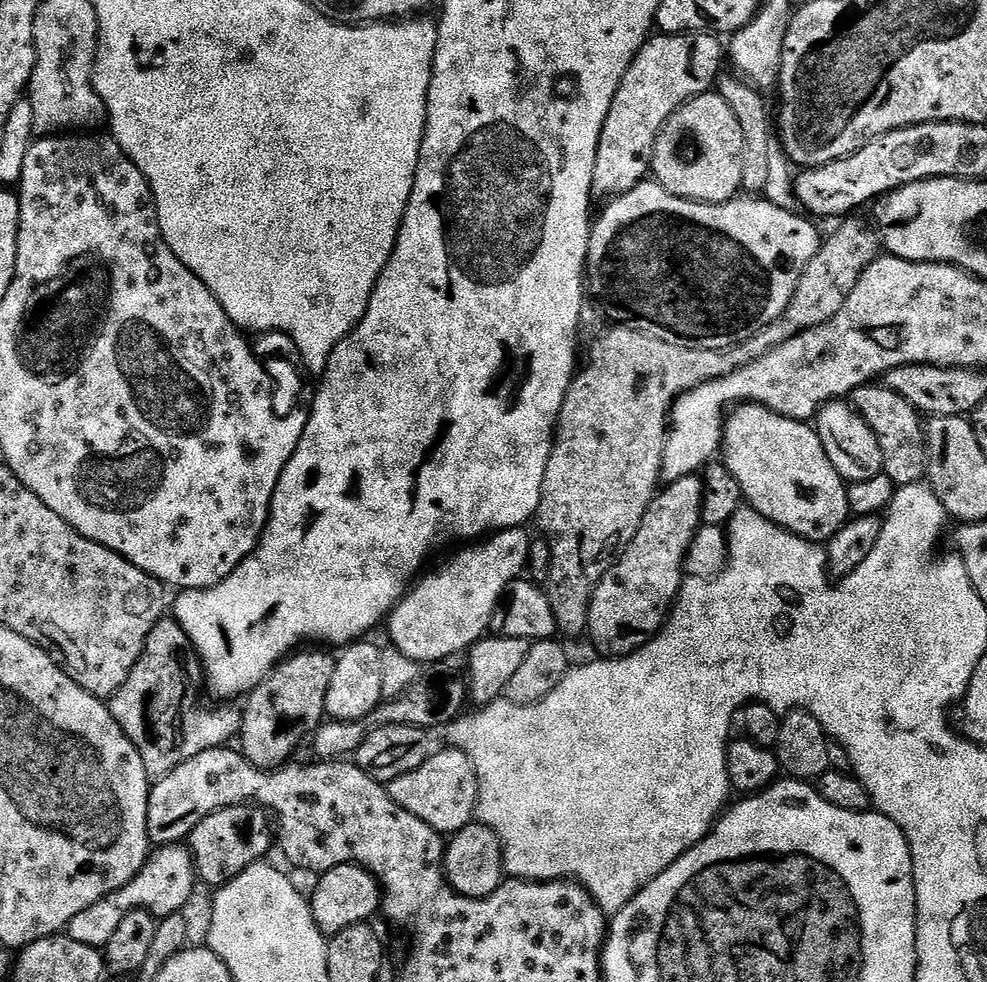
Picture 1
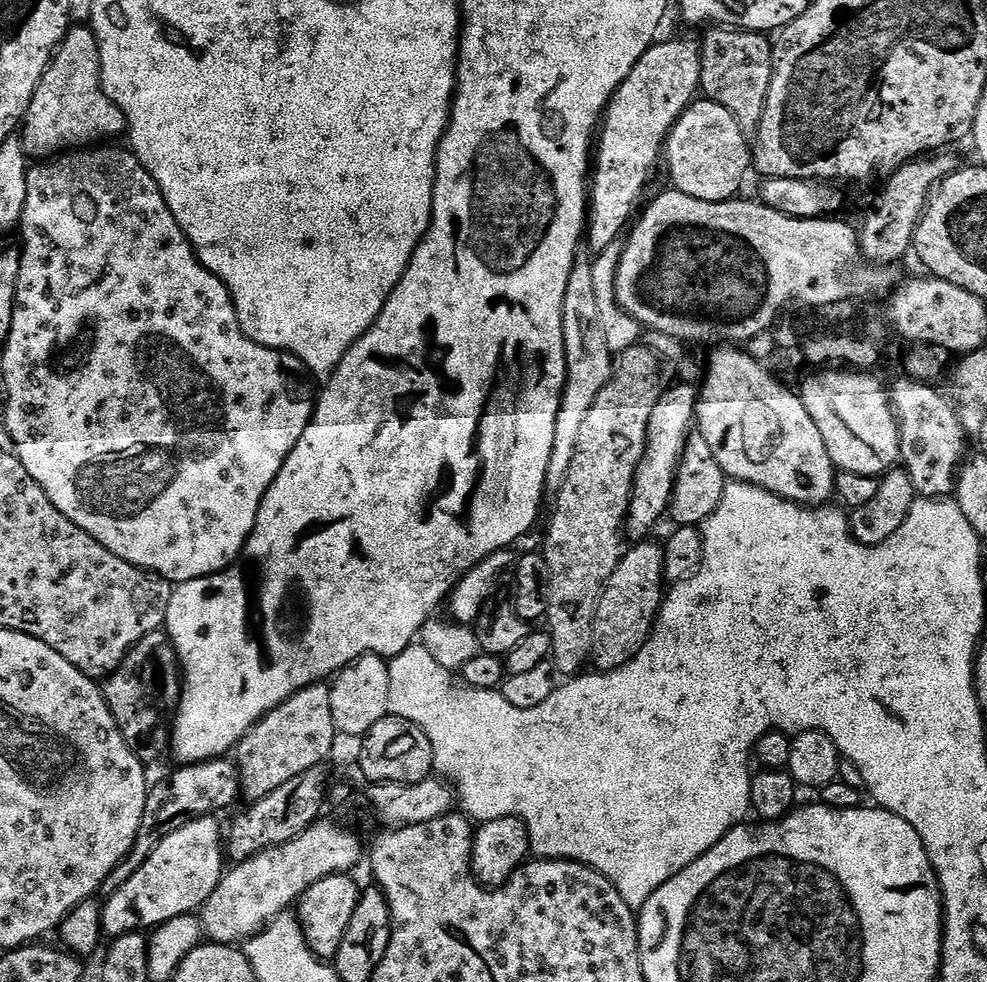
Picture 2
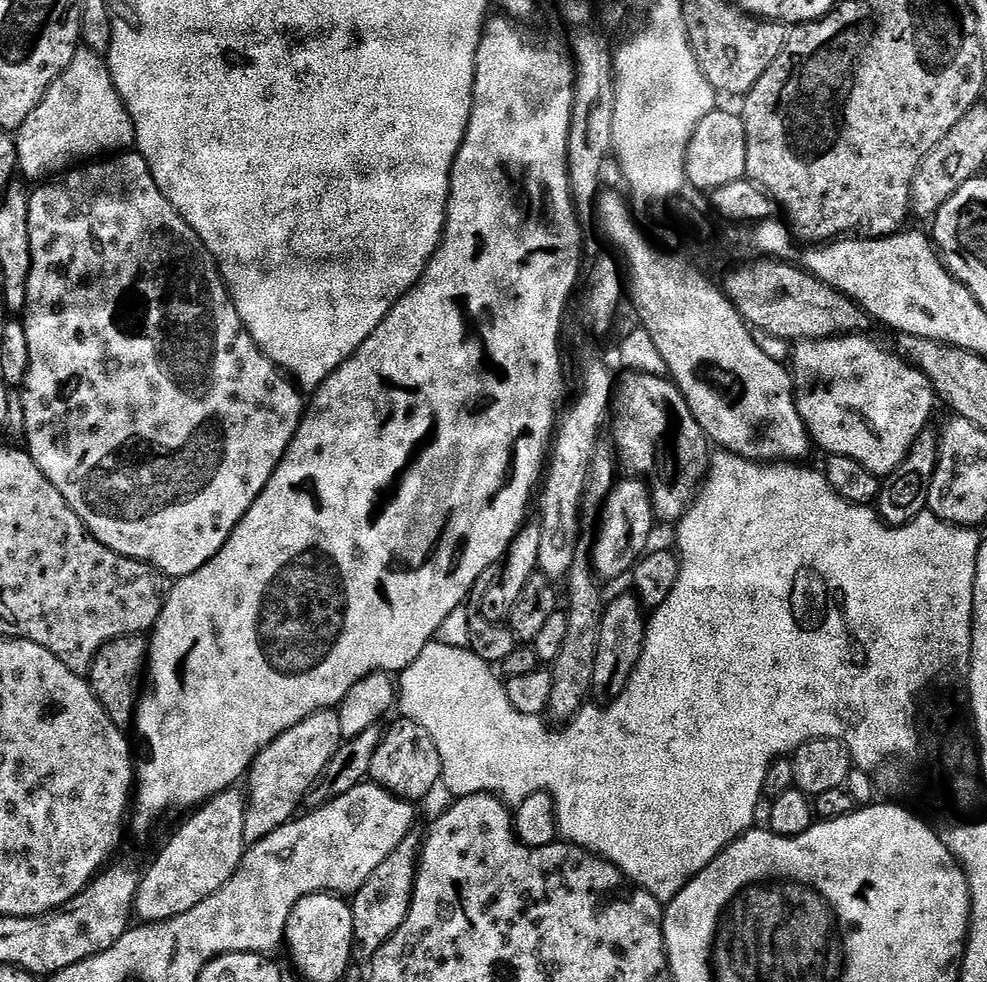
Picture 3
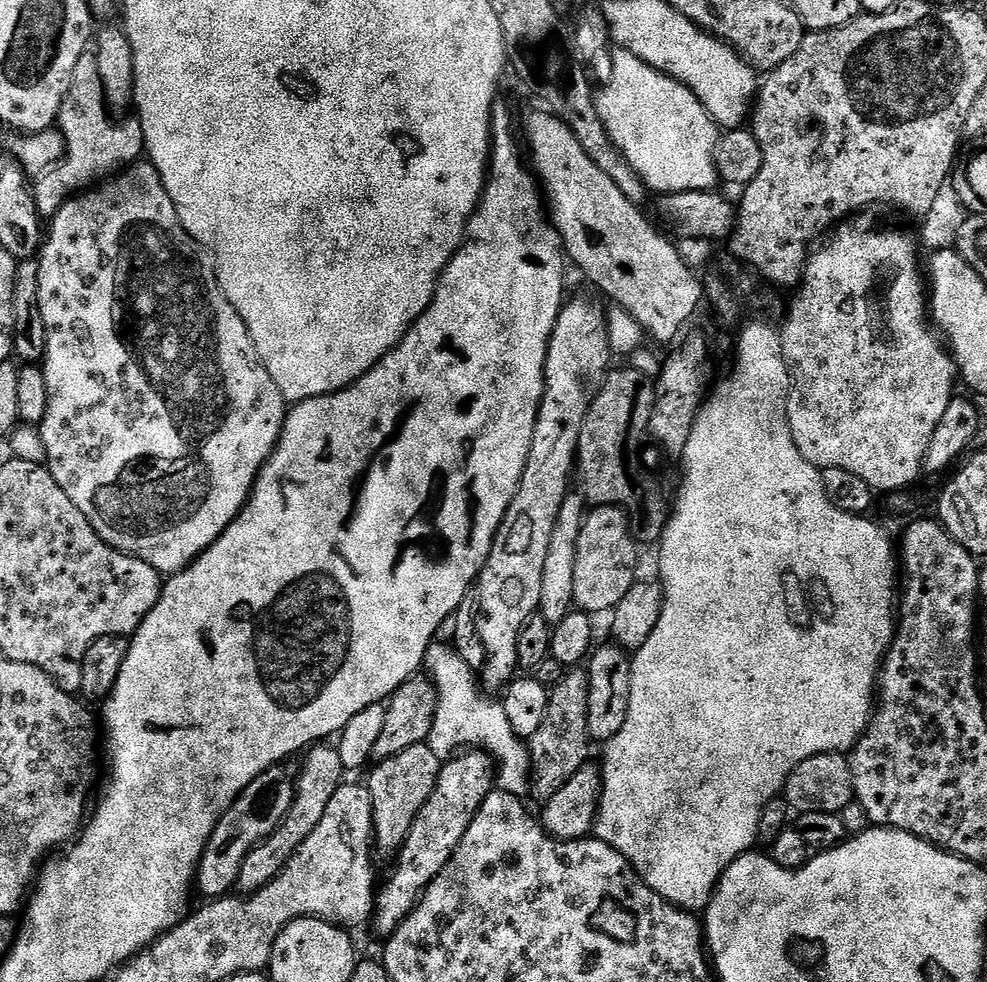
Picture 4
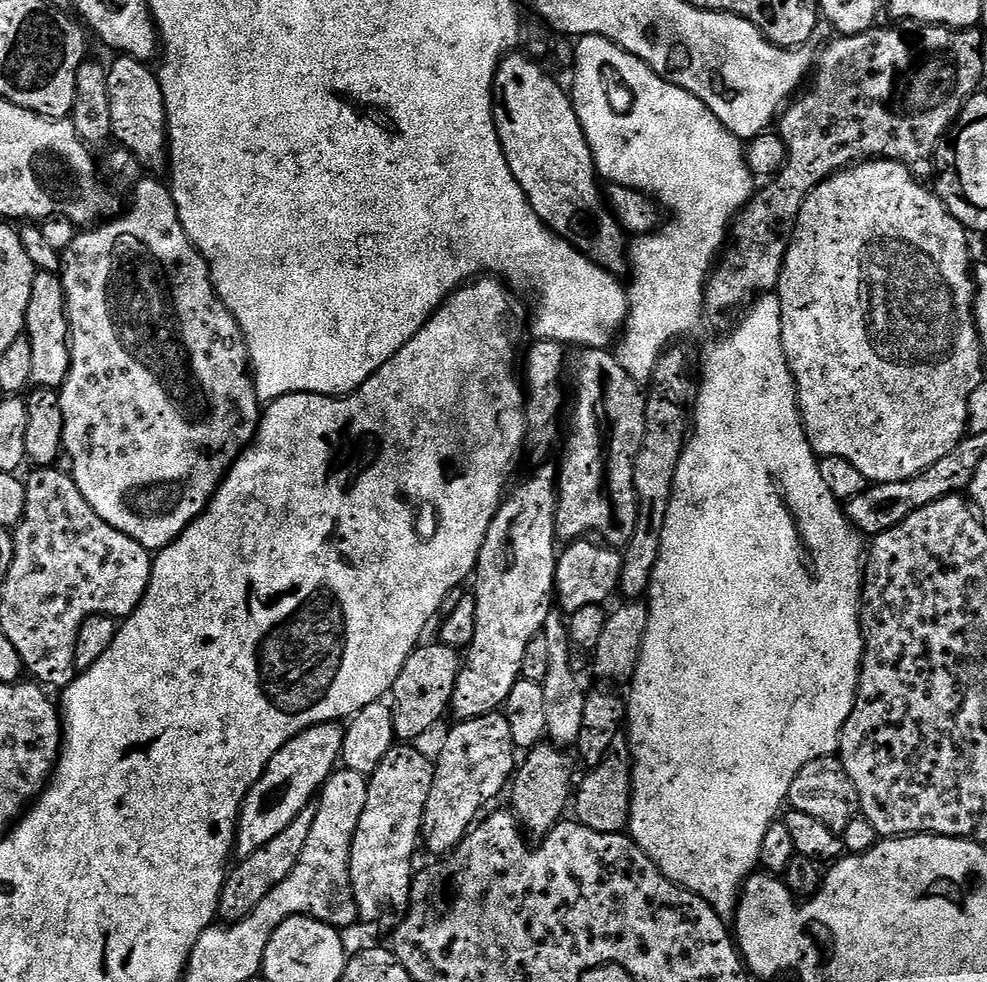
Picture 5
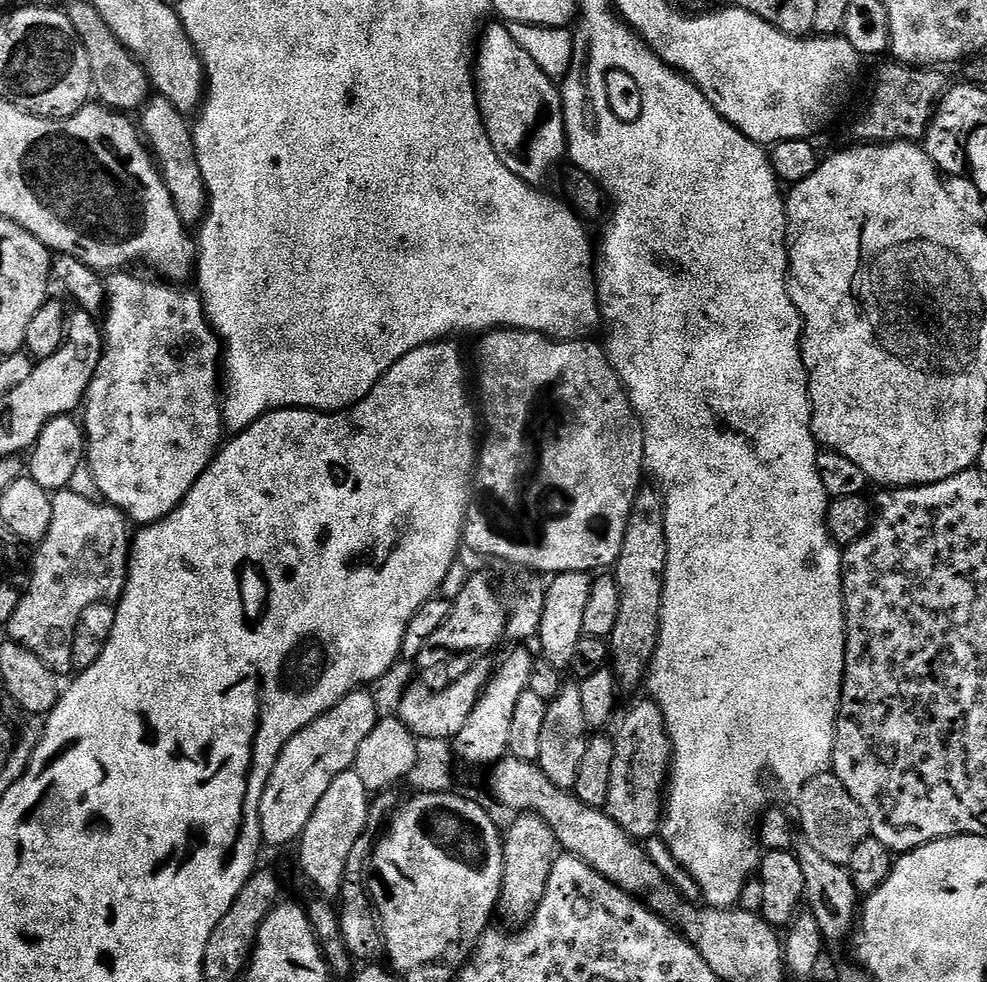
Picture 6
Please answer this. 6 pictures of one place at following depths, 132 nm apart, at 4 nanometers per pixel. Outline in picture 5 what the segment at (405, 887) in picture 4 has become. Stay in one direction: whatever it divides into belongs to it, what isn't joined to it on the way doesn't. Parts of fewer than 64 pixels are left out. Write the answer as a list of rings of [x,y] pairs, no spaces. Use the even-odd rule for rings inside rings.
[[[503,711],[491,712],[473,720],[461,720],[453,725],[440,748],[440,757],[435,757],[434,782],[430,786],[430,798],[426,798],[424,811],[422,844],[436,858],[451,853],[460,845],[474,821],[485,811],[483,808],[503,788],[505,791],[509,787],[518,767],[518,756],[515,756],[517,746],[514,738],[510,738],[510,722]]]

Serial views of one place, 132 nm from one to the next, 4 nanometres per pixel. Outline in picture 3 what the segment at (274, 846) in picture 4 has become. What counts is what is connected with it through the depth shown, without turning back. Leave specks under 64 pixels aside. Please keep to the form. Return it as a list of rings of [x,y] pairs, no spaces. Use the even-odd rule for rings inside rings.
[[[339,711],[315,712],[310,714],[310,718],[302,718],[298,726],[290,726],[286,734],[274,738],[274,742],[270,742],[270,746],[266,746],[266,750],[254,758],[246,773],[248,788],[242,826],[245,845],[257,844],[266,838],[266,834],[289,823],[301,811],[300,804],[302,808],[310,786],[314,786],[314,778],[322,774],[326,762],[334,758],[344,739]]]

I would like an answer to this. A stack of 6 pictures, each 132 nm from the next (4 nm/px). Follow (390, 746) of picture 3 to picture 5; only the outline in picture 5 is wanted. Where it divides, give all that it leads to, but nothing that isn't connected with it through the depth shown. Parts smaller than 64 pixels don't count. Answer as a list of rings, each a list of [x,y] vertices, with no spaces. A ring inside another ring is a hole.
[[[393,746],[367,777],[366,806],[350,846],[350,886],[361,925],[373,924],[378,931],[391,934],[413,907],[412,859],[422,840],[426,798],[430,798],[435,769],[433,757],[423,756],[416,746]]]

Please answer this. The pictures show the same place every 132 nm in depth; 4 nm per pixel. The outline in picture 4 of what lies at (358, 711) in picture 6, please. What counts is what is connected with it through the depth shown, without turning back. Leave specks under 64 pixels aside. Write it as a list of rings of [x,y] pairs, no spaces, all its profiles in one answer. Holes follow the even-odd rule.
[[[284,766],[267,768],[220,817],[208,845],[196,868],[195,887],[204,898],[227,896],[236,888],[236,879],[242,870],[242,862],[246,854],[255,844],[260,843],[282,822],[282,818],[292,805],[296,796],[296,782],[293,773],[288,773]]]

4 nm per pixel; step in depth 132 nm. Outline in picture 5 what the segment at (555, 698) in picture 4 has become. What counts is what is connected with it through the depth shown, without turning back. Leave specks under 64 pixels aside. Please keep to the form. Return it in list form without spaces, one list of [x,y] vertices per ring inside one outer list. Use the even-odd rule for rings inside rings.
[[[541,742],[537,744],[535,748],[531,749],[531,751],[527,753],[527,755],[525,755],[528,756],[525,758],[525,760],[523,757],[523,759],[519,761],[518,767],[510,781],[510,793],[512,792],[512,805],[510,805],[510,808],[511,811],[514,813],[521,829],[523,829],[525,833],[531,834],[531,832],[533,832],[533,834],[536,835],[536,838],[543,838],[547,836],[549,832],[552,831],[552,827],[554,827],[555,824],[561,823],[561,821],[565,819],[566,813],[564,813],[564,811],[566,811],[567,808],[569,811],[570,801],[573,799],[574,796],[574,779],[572,780],[572,764],[570,761],[568,761],[568,755],[569,753],[567,751],[557,748],[556,745],[551,742]]]

